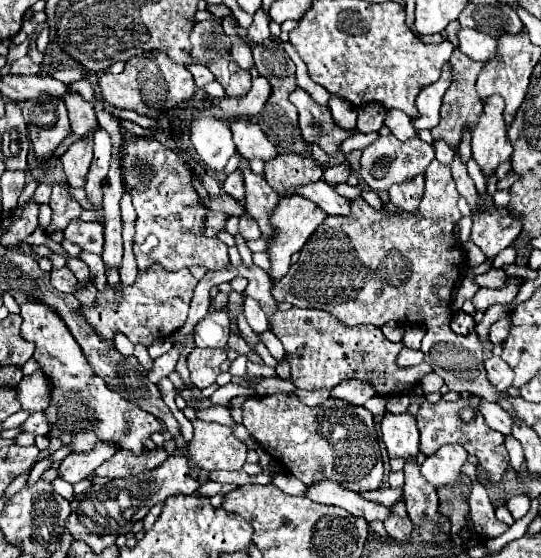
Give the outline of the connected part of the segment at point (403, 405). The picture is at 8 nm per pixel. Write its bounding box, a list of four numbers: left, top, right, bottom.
[386,394,410,414]

